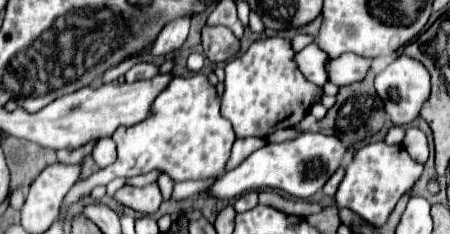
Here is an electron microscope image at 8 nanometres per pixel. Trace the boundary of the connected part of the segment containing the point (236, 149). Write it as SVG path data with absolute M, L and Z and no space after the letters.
M239 138L231 150L231 160L227 164L227 170L235 168L235 164L241 164L245 160L247 154L259 150L261 146L265 146L267 140L261 140L261 138Z

